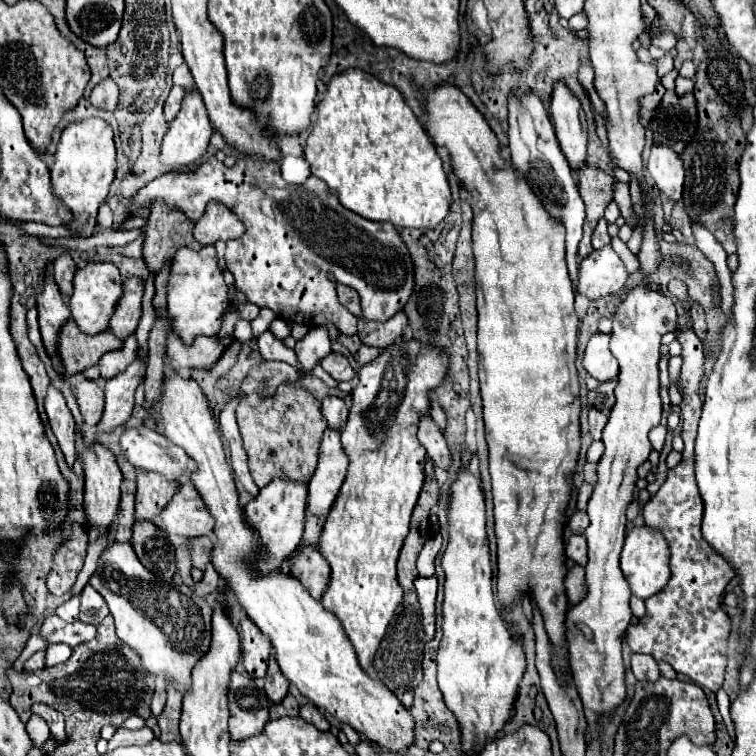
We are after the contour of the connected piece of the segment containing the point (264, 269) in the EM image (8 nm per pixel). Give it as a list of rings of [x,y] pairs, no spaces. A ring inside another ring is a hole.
[[[209,158],[193,172],[167,172],[157,180],[143,186],[129,202],[129,214],[133,208],[151,208],[153,200],[165,200],[171,208],[181,210],[187,218],[197,221],[205,212],[207,202],[217,200],[229,206],[231,212],[245,224],[245,234],[233,242],[227,242],[225,264],[235,278],[235,286],[245,294],[247,302],[257,304],[259,308],[273,310],[287,324],[305,324],[309,328],[323,326],[325,322],[337,324],[341,334],[357,332],[357,318],[341,306],[337,292],[333,292],[333,282],[327,274],[335,276],[335,282],[351,286],[361,296],[361,310],[367,320],[385,322],[395,312],[399,312],[407,298],[413,292],[413,264],[409,250],[405,248],[399,232],[389,222],[371,222],[359,214],[343,208],[339,198],[327,184],[315,176],[309,176],[303,184],[289,184],[283,180],[281,170],[275,162],[257,162],[257,160],[237,160],[233,168],[227,168],[217,158]]]

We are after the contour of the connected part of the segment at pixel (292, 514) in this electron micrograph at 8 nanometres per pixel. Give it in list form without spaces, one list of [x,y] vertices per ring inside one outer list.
[[[273,478],[259,496],[245,506],[245,518],[257,528],[263,546],[267,548],[267,558],[259,562],[259,572],[277,570],[285,558],[289,558],[301,542],[305,524],[305,504],[307,504],[307,484],[293,478]]]

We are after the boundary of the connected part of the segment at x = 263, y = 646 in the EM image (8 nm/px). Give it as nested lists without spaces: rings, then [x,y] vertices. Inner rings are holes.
[[[243,618],[239,628],[241,628],[243,666],[253,678],[263,678],[267,672],[267,660],[271,654],[271,644],[249,618]]]

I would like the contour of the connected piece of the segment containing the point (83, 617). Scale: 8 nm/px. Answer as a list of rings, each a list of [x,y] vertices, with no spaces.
[[[85,586],[81,592],[81,612],[79,612],[79,620],[87,622],[87,624],[101,624],[101,620],[109,614],[109,608],[105,608],[105,600],[103,596],[93,588],[93,586]]]

